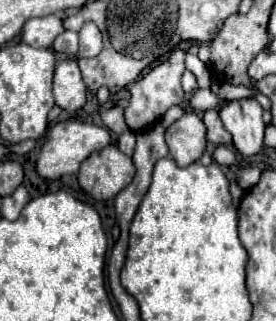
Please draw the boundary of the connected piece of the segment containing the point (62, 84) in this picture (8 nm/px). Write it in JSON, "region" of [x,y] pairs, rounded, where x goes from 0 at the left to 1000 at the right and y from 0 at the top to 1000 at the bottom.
{"region":[[[236,181],[207,193],[192,237],[192,299],[199,324],[243,343],[250,355],[272,355],[301,336],[315,274],[279,206],[279,181]]]}

